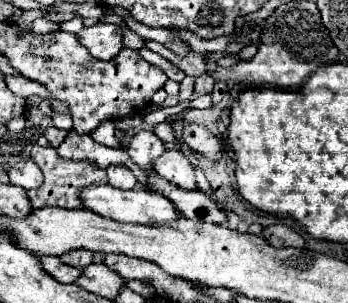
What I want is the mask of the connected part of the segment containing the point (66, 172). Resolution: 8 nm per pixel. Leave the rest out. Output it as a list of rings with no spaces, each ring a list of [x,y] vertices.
[[[32,146],[30,156],[36,160],[44,174],[44,182],[40,188],[30,190],[30,202],[34,208],[44,208],[44,206],[62,206],[62,208],[84,208],[78,192],[90,184],[108,184],[108,178],[102,168],[92,164],[90,160],[68,160],[58,154],[58,148],[54,146]]]

